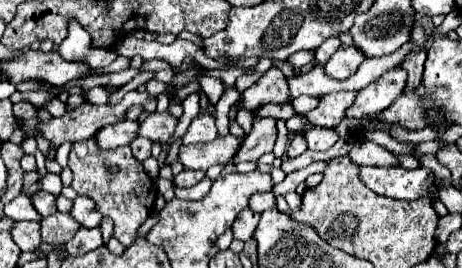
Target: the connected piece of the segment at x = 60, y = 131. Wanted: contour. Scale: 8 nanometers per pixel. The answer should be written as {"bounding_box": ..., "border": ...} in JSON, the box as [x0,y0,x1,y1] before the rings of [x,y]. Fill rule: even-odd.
{"bounding_box":[36,90,156,148],"border":[[[132,90],[116,106],[110,106],[110,104],[108,106],[94,106],[90,102],[84,102],[82,106],[66,112],[60,118],[50,118],[48,122],[38,122],[36,130],[50,142],[52,148],[58,148],[62,142],[88,140],[102,126],[122,120],[122,114],[126,112],[128,106],[132,106],[132,104],[142,106],[150,98],[156,98],[156,96],[150,96],[148,92]]]}

